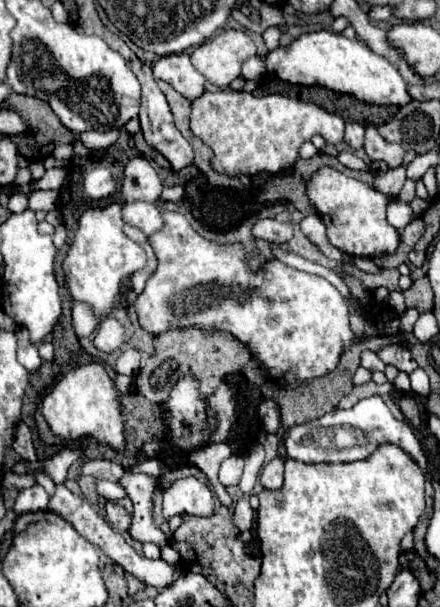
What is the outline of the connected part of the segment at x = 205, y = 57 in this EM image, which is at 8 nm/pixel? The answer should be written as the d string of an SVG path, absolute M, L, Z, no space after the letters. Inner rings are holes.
M223 30L221 34L217 34L215 38L207 40L205 44L201 44L199 48L195 48L195 52L191 54L191 60L195 64L195 68L217 88L227 88L237 76L241 76L241 66L247 58L255 56L255 44L249 38L249 34L245 34L243 30Z

